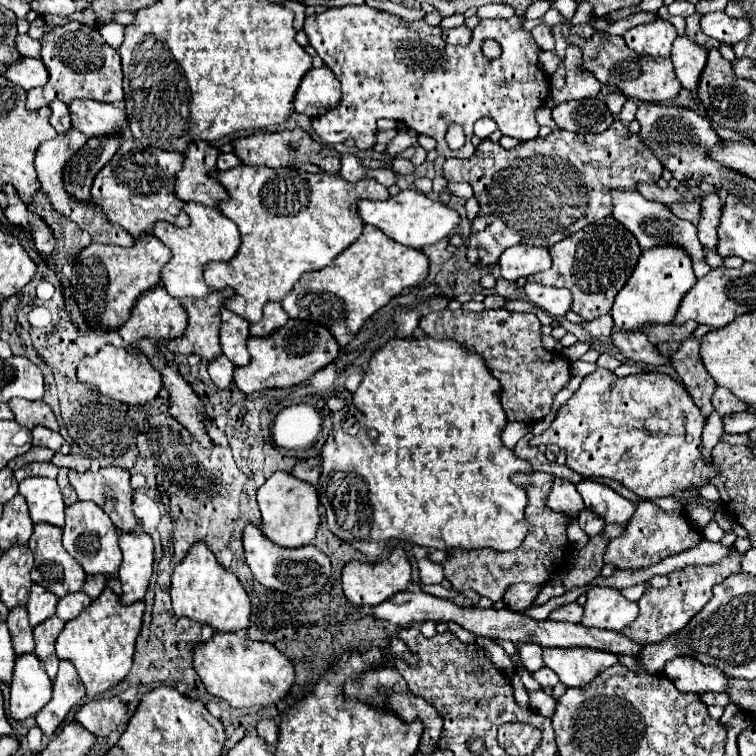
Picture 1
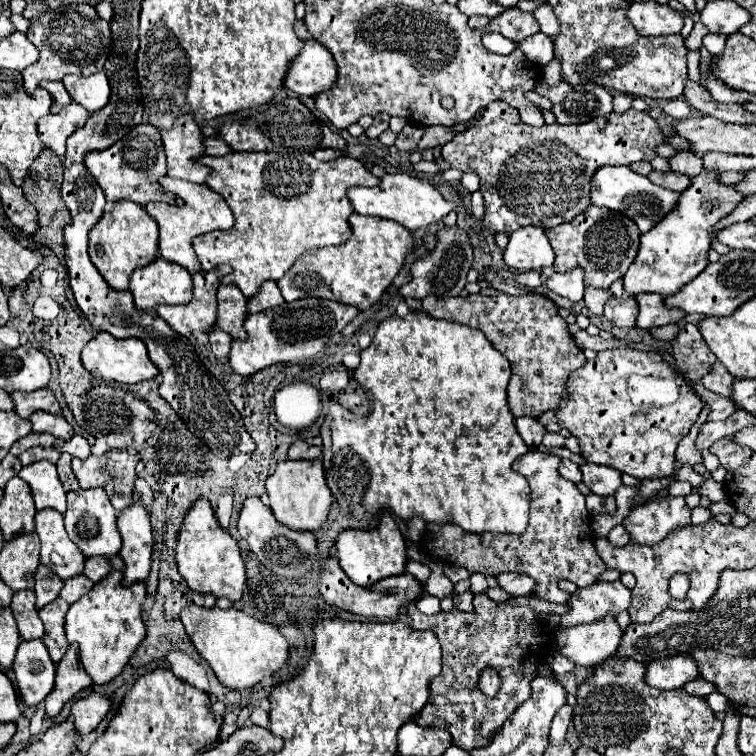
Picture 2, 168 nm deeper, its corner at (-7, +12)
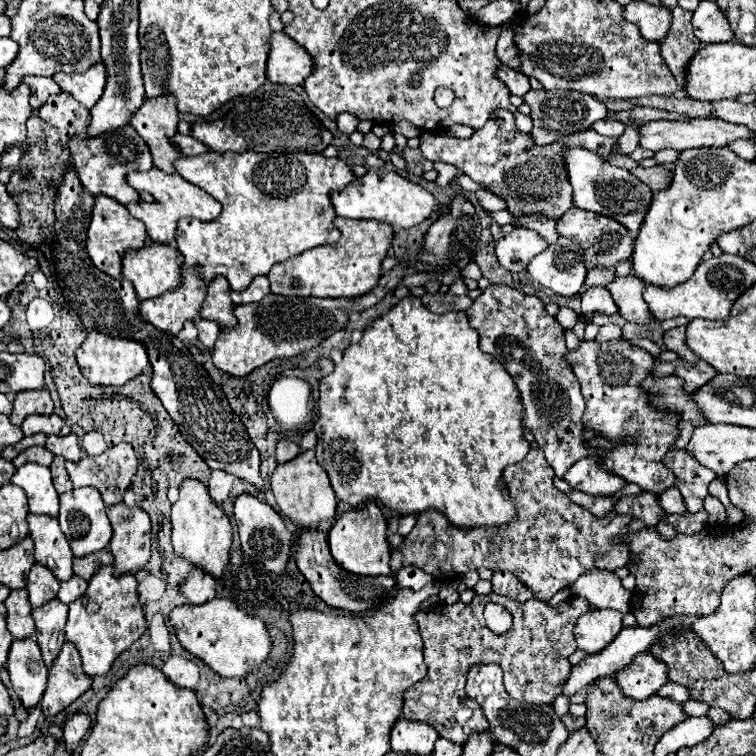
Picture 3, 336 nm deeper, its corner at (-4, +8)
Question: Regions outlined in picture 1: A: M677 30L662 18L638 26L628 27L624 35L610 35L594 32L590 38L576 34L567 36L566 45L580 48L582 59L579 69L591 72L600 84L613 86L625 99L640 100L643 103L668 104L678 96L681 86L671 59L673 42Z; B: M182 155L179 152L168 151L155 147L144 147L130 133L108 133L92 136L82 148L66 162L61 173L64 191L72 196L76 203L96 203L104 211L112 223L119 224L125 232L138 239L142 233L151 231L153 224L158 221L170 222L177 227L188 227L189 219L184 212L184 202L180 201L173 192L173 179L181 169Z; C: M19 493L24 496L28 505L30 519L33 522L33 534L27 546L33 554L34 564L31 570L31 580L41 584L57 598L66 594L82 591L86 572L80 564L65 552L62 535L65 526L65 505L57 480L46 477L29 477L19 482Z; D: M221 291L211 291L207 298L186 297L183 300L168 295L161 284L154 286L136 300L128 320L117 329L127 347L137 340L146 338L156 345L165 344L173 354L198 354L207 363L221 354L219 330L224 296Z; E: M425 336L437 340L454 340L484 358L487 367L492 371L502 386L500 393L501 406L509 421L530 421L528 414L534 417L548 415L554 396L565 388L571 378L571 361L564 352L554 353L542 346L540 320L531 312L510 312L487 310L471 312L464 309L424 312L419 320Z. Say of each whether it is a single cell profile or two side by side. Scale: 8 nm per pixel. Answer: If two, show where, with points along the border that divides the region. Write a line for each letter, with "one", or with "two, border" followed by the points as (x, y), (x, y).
A: two, border (622, 36), (623, 41), (639, 54), (646, 54), (652, 57), (670, 57)
B: two, border (124, 134), (122, 143), (114, 155), (93, 176), (90, 187), (90, 196), (93, 202)
C: two, border (33, 524), (45, 521), (61, 528)
D: two, border (182, 300), (181, 302), (187, 313), (185, 330), (181, 335), (168, 339), (164, 343)
E: one

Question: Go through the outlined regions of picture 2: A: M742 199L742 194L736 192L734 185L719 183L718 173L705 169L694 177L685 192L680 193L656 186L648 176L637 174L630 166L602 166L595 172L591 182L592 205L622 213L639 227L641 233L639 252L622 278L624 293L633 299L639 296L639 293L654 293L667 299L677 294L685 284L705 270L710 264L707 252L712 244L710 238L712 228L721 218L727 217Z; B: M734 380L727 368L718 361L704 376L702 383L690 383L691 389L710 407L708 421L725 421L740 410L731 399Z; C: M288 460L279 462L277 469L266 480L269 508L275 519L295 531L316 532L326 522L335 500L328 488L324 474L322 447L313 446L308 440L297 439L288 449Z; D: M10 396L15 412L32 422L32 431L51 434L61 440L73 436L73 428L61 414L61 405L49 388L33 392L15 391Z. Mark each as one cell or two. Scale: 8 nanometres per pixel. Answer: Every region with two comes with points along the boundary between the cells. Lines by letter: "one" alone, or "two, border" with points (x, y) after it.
A: two, border (680, 193), (674, 208), (649, 229), (641, 233)
B: two, border (702, 383), (706, 389), (730, 397)
C: two, border (289, 459), (312, 460), (318, 458), (320, 460)
D: two, border (61, 415), (37, 410), (28, 419)

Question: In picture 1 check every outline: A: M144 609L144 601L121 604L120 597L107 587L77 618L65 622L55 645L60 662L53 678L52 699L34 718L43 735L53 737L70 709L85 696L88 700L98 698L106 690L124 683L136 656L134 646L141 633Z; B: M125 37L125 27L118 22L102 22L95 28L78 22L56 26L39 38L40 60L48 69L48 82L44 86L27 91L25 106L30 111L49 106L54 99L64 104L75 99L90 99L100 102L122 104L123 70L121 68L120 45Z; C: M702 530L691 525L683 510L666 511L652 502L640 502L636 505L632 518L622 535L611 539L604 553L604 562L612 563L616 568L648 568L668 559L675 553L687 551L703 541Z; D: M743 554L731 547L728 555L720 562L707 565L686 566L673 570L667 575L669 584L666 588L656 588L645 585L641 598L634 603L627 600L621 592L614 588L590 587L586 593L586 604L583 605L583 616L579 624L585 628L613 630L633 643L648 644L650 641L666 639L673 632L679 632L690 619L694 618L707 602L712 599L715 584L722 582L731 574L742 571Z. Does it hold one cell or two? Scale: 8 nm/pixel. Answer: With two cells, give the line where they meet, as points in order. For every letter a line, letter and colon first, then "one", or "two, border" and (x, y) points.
A: two, border (60, 661), (67, 659), (72, 664), (87, 695)
B: two, border (98, 28), (101, 37), (118, 51)
C: one
D: two, border (636, 603), (637, 615), (618, 631)

